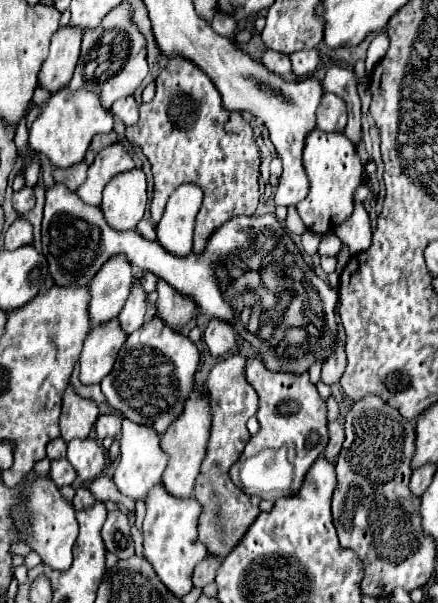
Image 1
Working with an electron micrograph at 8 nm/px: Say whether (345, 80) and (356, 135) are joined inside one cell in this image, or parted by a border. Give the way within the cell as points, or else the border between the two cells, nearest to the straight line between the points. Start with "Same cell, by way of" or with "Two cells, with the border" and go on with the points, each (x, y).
Same cell, by way of (352, 84)

